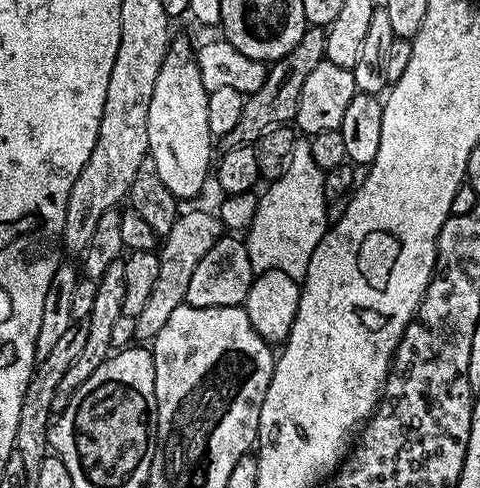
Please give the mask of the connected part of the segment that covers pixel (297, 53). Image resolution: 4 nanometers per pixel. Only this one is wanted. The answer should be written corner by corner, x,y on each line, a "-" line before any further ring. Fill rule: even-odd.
322,27
307,28
305,35
284,55
279,61
269,66
266,81
260,91
249,94
244,103
244,111
240,111
240,123
228,131
224,138
226,149
240,147
241,145
257,146
258,140
270,129
280,129
289,126
294,120
298,104
300,103
300,90
308,80
308,74
315,69
326,56
326,29

